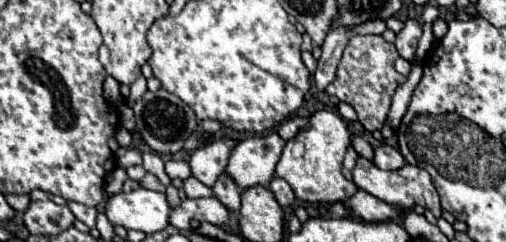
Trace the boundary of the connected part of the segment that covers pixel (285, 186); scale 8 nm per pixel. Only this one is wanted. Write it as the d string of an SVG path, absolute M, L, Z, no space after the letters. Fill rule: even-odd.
M273 177L273 181L271 181L271 191L273 191L273 195L275 195L275 199L279 201L281 207L287 207L287 205L291 205L291 203L295 201L293 189L291 189L289 183L287 183L285 179L281 179L281 177Z

